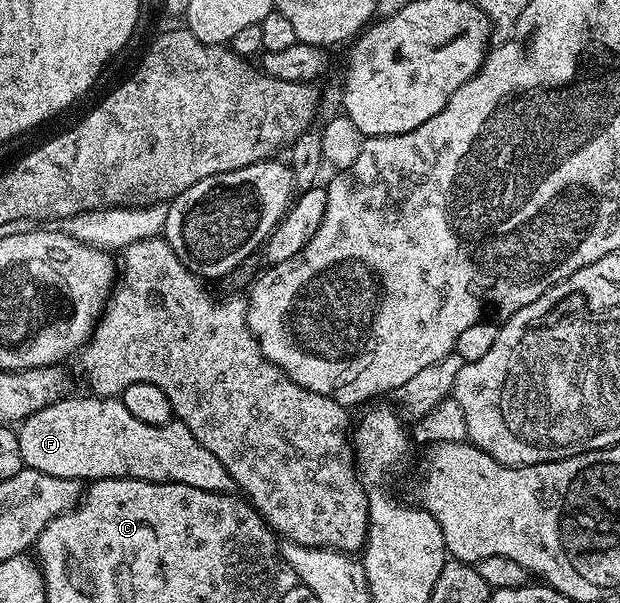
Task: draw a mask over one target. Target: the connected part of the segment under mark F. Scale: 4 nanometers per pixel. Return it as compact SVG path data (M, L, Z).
M84 395L59 399L21 421L16 433L24 467L55 478L82 482L131 478L195 486L208 492L229 494L234 491L227 466L223 466L223 462L219 462L219 458L215 458L180 420L174 418L163 426L151 426L139 422L120 398Z

